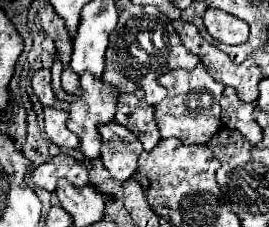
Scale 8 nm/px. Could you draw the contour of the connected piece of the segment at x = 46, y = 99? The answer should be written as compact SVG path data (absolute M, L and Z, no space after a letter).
M40 69L32 77L32 89L44 107L56 107L58 99L50 87L50 69Z

